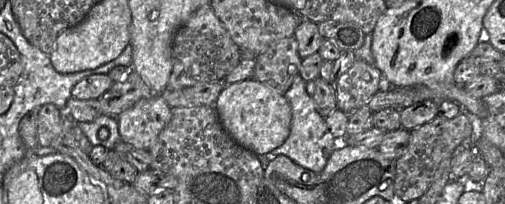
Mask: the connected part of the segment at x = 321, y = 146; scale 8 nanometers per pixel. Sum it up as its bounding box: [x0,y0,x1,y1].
[257,74,348,173]

